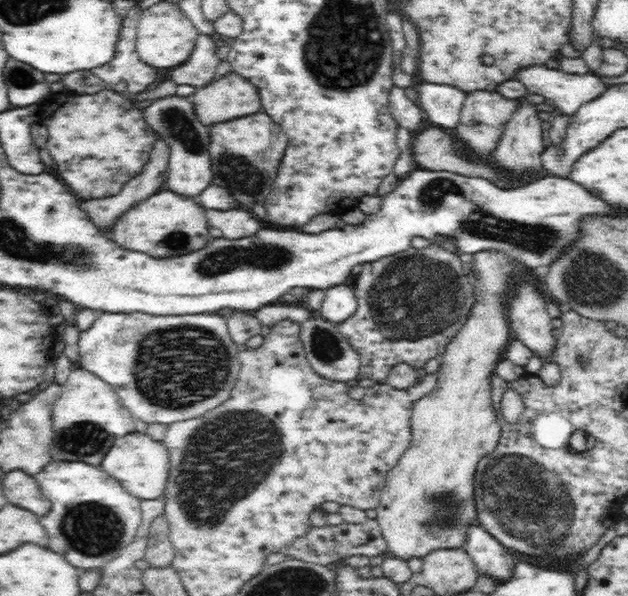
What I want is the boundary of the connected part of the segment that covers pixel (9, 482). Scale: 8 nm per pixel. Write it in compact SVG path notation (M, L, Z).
M12 470L4 476L1 485L8 502L12 502L20 508L26 508L38 516L48 514L51 506L50 501L42 493L34 476L28 476L22 470Z

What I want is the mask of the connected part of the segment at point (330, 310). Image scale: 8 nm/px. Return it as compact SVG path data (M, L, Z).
M339 284L325 290L324 300L316 315L333 323L344 322L356 312L357 300L352 286Z

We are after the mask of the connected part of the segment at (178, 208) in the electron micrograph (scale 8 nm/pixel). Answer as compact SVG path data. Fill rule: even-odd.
M171 190L158 191L138 202L116 220L112 226L112 241L122 249L143 252L154 258L172 258L200 251L213 238L208 230L206 210L194 198Z

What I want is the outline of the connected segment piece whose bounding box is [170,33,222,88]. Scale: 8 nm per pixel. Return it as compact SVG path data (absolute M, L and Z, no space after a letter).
M200 33L190 58L170 72L171 81L198 88L210 84L217 77L216 67L222 55L216 44L210 35Z

